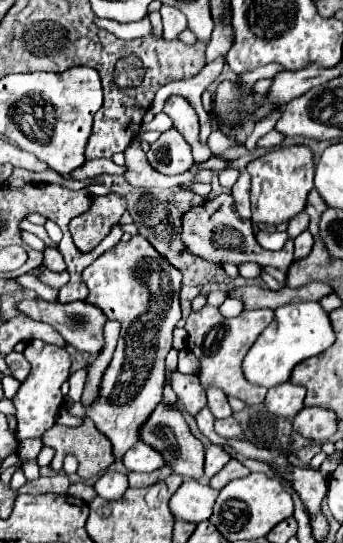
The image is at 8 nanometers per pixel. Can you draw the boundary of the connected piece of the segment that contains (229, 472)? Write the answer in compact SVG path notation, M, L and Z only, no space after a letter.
M229 460L227 462L227 466L219 472L219 474L215 474L215 478L211 478L211 486L215 488L215 490L221 490L223 486L227 486L231 480L235 480L235 478L243 478L243 476L249 476L251 472L249 472L249 468L245 468L243 464L239 464L237 460Z

